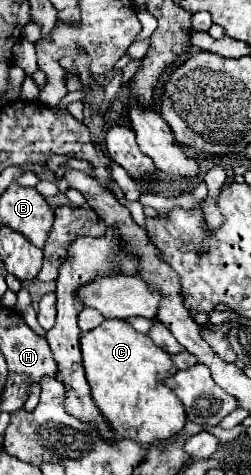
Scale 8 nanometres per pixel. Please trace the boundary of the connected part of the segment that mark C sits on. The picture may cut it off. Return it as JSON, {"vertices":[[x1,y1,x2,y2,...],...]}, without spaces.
{"vertices":[[105,320,99,328,87,332,81,336,81,350,83,350,83,366,85,376,91,388,91,398,95,400,97,408,105,416,105,420,111,424,111,428,123,436,131,438,133,442,139,442,143,448,149,448,153,442,163,442,175,434,179,434,185,428,185,410,175,392,167,386,163,386,163,378,177,372,171,356,163,352,159,346,147,338,147,334,135,332,125,320]]}

